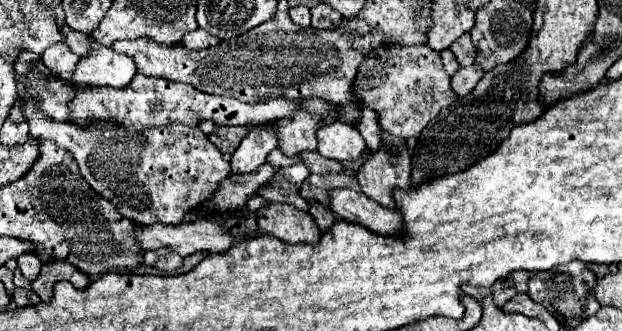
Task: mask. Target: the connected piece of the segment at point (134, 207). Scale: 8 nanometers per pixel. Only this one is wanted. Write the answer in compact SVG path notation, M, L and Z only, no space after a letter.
M18 100L22 106L22 112L26 116L26 122L30 126L30 136L38 136L40 140L54 140L60 148L68 150L72 158L78 162L80 172L84 180L108 202L116 206L116 210L126 216L128 220L134 220L138 224L178 224L184 214L192 208L196 208L202 200L206 200L216 184L224 180L230 174L230 164L222 158L222 152L216 150L214 144L208 142L208 136L194 126L184 124L170 124L166 128L146 128L142 132L128 132L124 128L80 128L76 124L50 120L44 116L44 112L38 110L36 100Z

